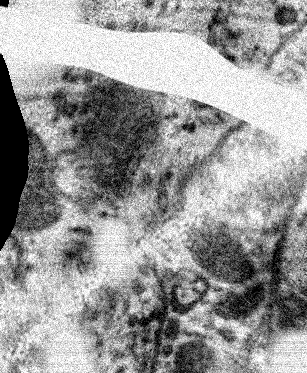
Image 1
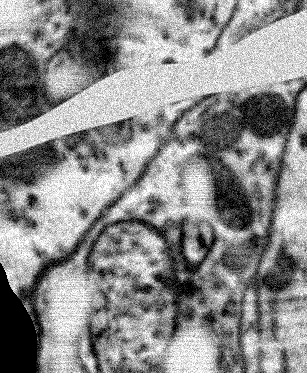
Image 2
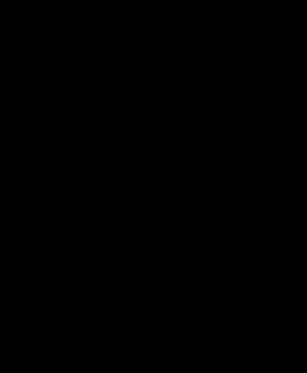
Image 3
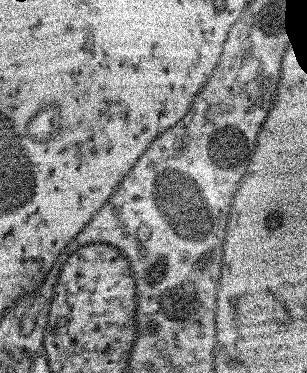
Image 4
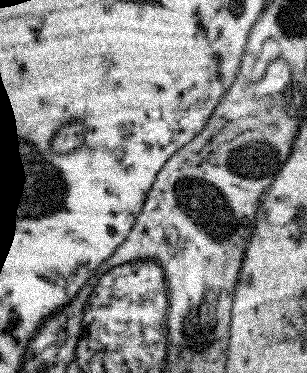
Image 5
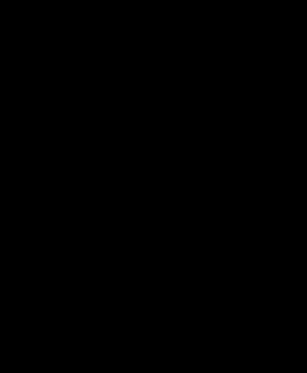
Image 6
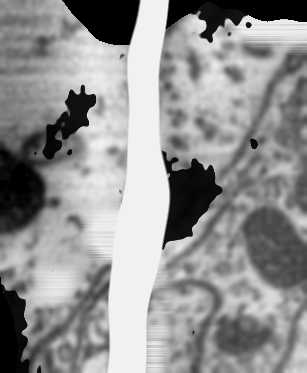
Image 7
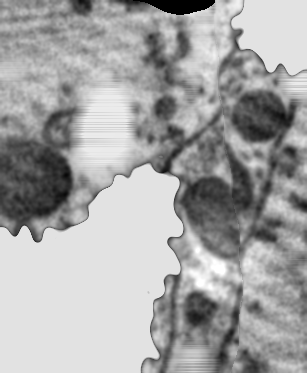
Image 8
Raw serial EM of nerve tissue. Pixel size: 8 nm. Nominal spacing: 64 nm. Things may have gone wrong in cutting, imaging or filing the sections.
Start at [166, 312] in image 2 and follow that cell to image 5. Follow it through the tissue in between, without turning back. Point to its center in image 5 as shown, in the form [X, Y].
[126, 316]

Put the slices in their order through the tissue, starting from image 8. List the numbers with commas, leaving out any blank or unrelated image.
8, 7, 5, 4, 2, 1

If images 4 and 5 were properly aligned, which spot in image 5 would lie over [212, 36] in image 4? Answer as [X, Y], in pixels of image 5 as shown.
[232, 43]

